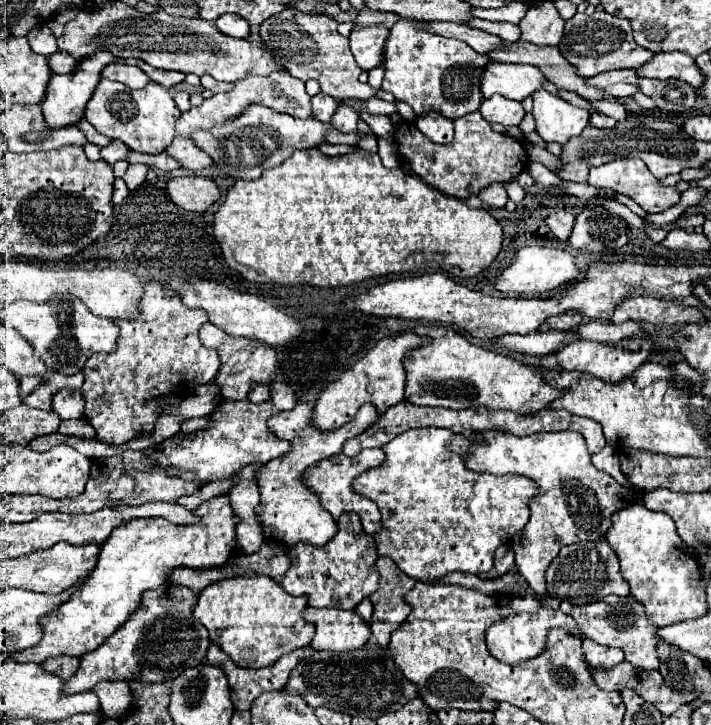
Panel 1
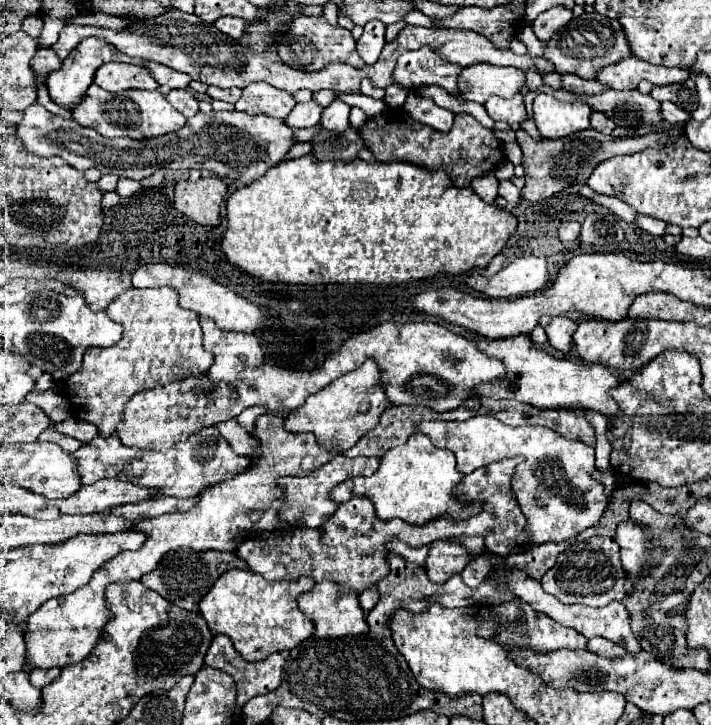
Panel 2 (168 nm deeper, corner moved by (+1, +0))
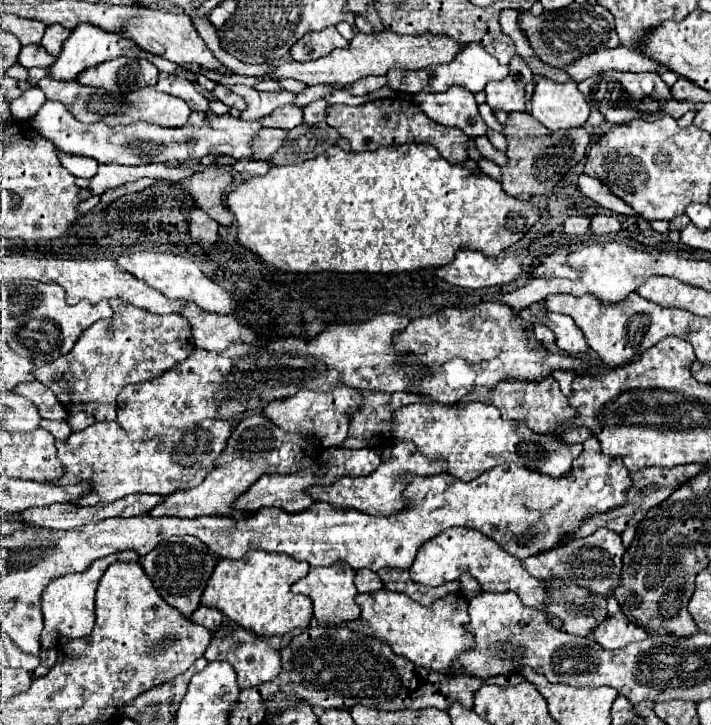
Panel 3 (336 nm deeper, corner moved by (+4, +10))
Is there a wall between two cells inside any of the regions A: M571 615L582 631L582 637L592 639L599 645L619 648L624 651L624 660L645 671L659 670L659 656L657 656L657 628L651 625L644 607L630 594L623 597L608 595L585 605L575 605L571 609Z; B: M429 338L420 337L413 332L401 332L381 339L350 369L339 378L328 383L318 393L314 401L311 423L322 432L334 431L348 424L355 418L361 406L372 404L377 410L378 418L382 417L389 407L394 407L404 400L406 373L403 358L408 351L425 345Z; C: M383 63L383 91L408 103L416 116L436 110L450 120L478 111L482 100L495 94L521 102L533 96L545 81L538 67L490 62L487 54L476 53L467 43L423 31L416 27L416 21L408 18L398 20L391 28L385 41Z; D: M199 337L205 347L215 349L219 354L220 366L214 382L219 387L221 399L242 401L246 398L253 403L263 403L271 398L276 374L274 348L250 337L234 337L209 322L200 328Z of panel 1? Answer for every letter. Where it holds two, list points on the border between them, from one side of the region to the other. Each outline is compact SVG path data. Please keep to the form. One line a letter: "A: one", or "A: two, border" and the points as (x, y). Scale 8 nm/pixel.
A: one
B: one
C: two, border (489, 61), (483, 67), (480, 75), (479, 89), (483, 98)
D: two, border (274, 379), (265, 382), (255, 380), (250, 385), (246, 397)

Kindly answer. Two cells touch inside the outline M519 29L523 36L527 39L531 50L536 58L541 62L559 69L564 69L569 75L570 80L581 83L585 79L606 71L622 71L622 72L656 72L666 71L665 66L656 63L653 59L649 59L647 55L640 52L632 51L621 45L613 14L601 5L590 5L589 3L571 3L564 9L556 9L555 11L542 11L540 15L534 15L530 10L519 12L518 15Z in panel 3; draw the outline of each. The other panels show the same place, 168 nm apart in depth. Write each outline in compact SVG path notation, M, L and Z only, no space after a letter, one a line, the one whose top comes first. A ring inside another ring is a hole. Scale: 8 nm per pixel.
M571 3L564 9L556 9L555 11L542 11L540 15L534 15L530 10L519 12L518 15L519 29L523 36L527 39L531 50L536 58L541 62L559 69L565 69L566 65L570 65L573 61L577 61L581 57L588 56L589 53L596 53L604 49L613 49L621 45L613 14L601 5L590 5L589 3Z
M620 45L613 49L604 49L589 53L572 64L565 66L565 73L570 80L581 83L585 79L606 71L656 72L666 71L665 66L649 59L647 55L632 51Z

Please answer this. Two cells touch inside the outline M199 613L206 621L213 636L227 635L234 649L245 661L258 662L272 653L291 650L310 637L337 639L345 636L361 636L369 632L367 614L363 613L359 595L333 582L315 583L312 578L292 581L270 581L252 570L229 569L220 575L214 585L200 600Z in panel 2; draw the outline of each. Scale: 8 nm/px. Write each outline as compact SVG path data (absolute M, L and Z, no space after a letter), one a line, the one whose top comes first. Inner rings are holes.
M229 569L204 594L199 613L213 636L228 636L241 658L248 662L263 661L272 653L291 650L315 636L312 621L297 605L298 597L313 589L314 584L312 578L270 581L252 570Z
M333 582L315 583L313 589L297 599L301 613L312 621L315 636L320 639L337 639L345 636L361 636L369 632L367 614L363 613L359 595Z

